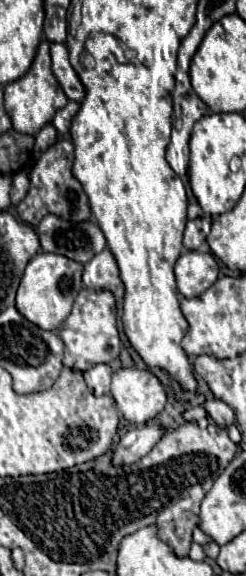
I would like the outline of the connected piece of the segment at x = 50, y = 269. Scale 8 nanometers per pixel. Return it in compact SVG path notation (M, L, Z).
M38 252L26 266L16 292L16 308L32 324L44 330L56 330L68 316L74 298L82 288L82 266L66 256Z

